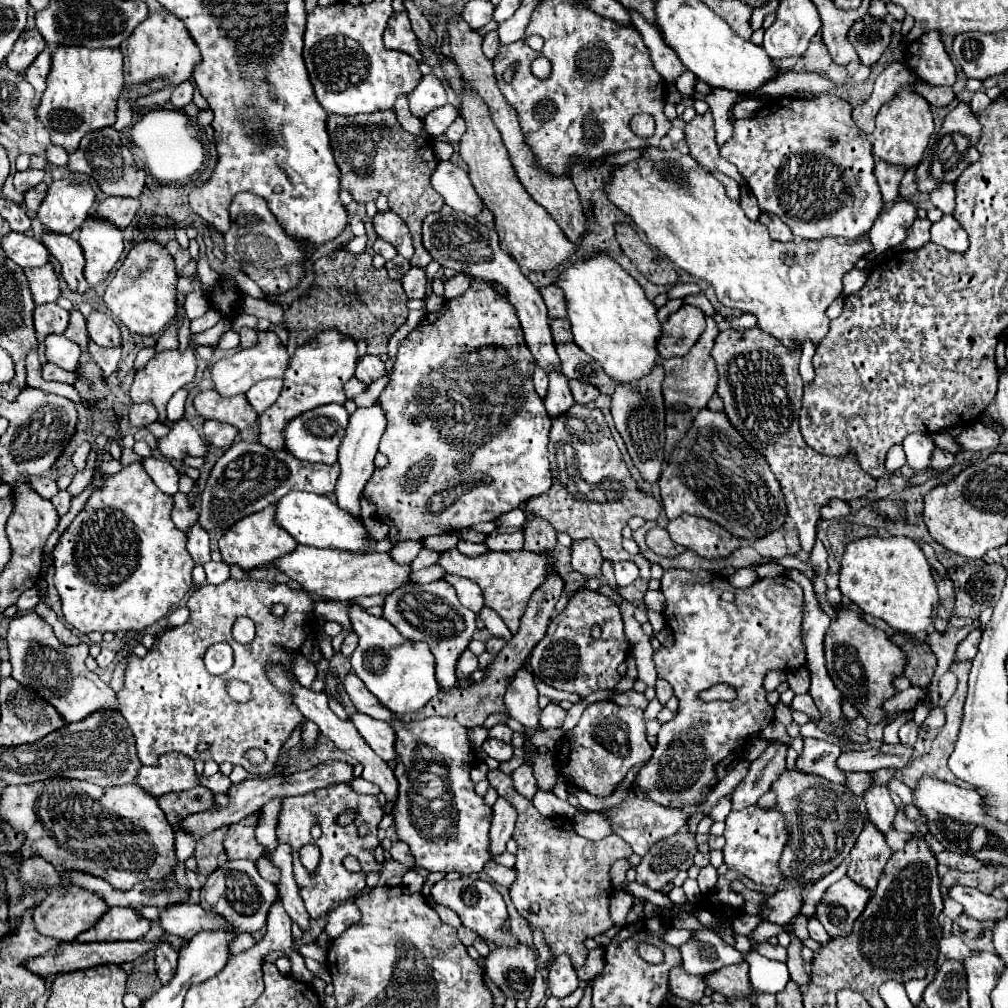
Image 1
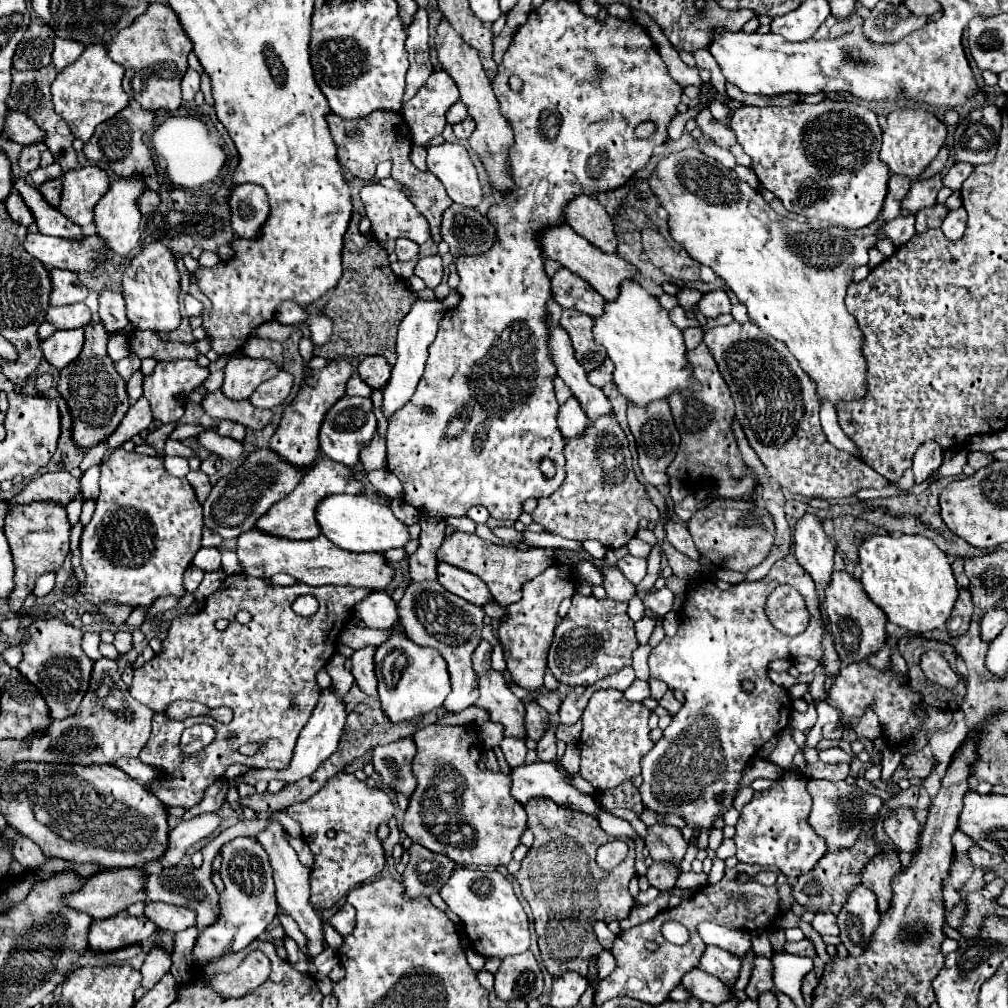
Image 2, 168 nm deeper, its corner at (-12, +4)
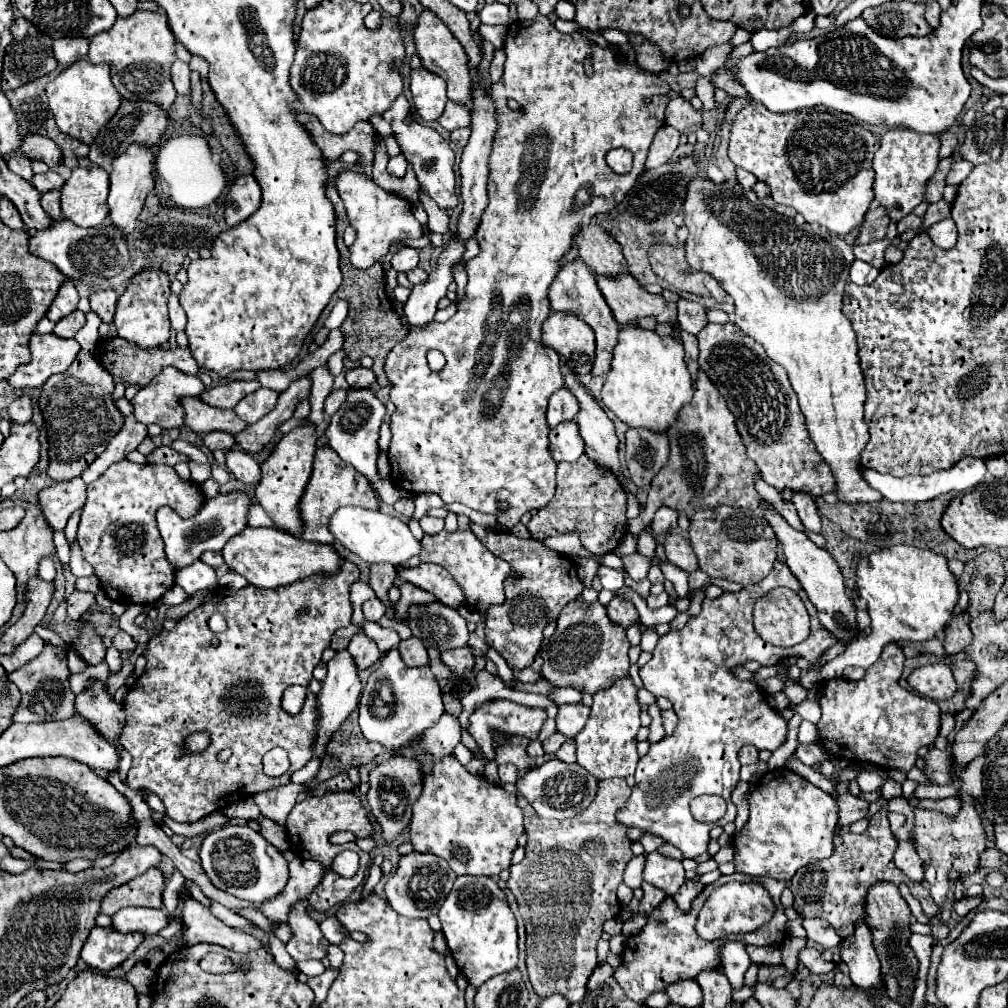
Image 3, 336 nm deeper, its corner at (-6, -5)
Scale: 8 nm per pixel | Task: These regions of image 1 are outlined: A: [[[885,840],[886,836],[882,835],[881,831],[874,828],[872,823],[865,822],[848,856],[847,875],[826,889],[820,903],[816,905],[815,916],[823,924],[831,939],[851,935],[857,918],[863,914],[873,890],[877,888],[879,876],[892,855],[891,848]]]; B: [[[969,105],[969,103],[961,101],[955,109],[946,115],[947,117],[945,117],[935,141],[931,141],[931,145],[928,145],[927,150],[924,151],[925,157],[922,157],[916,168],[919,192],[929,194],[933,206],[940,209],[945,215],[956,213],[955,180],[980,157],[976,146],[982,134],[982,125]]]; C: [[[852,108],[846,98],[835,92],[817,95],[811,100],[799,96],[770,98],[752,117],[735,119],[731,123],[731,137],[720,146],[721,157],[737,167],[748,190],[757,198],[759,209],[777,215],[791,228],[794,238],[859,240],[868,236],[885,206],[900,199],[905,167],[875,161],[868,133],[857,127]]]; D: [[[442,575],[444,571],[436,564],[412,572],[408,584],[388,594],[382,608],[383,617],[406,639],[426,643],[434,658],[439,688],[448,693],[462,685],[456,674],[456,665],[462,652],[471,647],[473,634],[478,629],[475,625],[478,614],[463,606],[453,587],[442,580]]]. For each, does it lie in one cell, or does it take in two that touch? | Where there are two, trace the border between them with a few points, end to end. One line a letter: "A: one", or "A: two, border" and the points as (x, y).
A: two, border (845, 876), (848, 876), (871, 892)
B: two, border (953, 183), (942, 181), (928, 193)
C: two, border (875, 161), (873, 173), (879, 188), (881, 201), (885, 205)
D: two, border (441, 579), (438, 578), (426, 583), (408, 584)

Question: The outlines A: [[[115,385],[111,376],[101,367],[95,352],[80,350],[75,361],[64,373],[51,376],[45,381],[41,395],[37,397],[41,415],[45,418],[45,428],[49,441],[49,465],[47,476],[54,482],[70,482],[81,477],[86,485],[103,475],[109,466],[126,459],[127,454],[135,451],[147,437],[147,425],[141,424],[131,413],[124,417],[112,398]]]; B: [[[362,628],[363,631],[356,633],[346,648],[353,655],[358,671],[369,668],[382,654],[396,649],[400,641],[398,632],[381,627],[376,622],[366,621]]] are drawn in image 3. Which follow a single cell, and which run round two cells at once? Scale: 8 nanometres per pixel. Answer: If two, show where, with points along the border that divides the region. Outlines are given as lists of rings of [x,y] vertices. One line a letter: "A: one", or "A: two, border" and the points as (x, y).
A: two, border (124, 417), (122, 425), (108, 444), (80, 476)
B: two, border (362, 632), (370, 637), (383, 653)

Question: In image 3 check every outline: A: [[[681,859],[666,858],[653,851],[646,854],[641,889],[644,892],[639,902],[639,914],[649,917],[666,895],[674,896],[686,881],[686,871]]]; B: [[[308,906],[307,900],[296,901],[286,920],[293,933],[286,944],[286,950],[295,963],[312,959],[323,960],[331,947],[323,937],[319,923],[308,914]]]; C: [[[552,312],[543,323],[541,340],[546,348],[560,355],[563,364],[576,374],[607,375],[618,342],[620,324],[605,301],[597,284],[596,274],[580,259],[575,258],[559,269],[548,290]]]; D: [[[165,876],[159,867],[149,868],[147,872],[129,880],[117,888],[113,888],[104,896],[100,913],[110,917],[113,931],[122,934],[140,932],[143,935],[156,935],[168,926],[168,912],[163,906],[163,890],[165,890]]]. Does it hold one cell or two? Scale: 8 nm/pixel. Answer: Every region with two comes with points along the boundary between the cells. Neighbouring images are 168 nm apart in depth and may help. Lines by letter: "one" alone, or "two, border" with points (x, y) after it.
A: two, border (643, 881), (658, 887), (666, 894)
B: one
C: two, border (552, 311), (563, 311), (576, 315), (591, 328), (595, 338), (595, 356), (590, 372)
D: two, border (163, 907), (126, 906), (120, 908), (110, 917)

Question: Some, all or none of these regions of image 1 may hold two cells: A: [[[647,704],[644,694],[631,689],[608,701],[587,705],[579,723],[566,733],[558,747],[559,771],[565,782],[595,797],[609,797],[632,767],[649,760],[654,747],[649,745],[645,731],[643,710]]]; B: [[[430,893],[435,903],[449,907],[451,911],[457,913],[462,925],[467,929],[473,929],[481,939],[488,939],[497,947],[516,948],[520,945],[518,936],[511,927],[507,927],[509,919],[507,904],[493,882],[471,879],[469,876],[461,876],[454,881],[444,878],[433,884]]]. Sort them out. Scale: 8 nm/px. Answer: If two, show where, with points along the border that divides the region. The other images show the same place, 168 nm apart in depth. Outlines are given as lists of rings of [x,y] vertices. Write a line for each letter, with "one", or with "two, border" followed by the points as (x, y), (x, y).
A: two, border (609, 700), (621, 705), (636, 706), (642, 710)
B: one

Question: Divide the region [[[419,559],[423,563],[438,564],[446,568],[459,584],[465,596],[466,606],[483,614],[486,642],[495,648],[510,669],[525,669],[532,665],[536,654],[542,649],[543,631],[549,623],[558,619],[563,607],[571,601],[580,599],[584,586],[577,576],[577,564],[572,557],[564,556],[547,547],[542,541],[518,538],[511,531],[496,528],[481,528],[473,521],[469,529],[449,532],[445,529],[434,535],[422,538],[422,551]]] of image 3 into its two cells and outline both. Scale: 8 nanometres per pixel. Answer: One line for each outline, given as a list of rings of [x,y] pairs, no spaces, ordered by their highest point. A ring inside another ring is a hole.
[[[473,521],[469,523],[469,529],[483,547],[508,562],[514,573],[512,577],[507,577],[504,583],[503,604],[491,606],[483,613],[486,642],[503,656],[511,670],[531,667],[536,654],[542,649],[544,628],[558,619],[567,603],[580,599],[584,590],[577,576],[576,561],[532,537],[518,538],[511,531],[498,527],[481,528]]]
[[[445,529],[434,535],[425,535],[422,538],[422,551],[419,559],[423,563],[438,564],[446,568],[453,576],[456,584],[459,584],[465,596],[466,606],[478,610],[480,613],[494,605],[504,602],[504,583],[507,577],[514,575],[508,562],[498,558],[483,547],[472,530],[455,530],[449,532]]]

